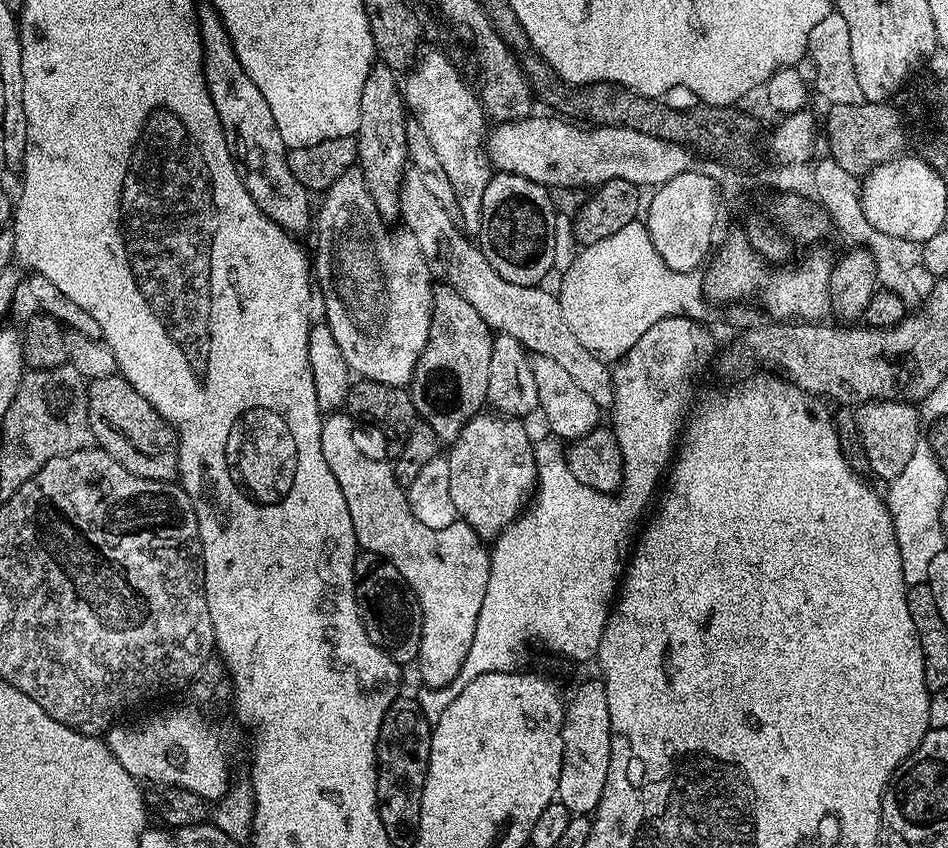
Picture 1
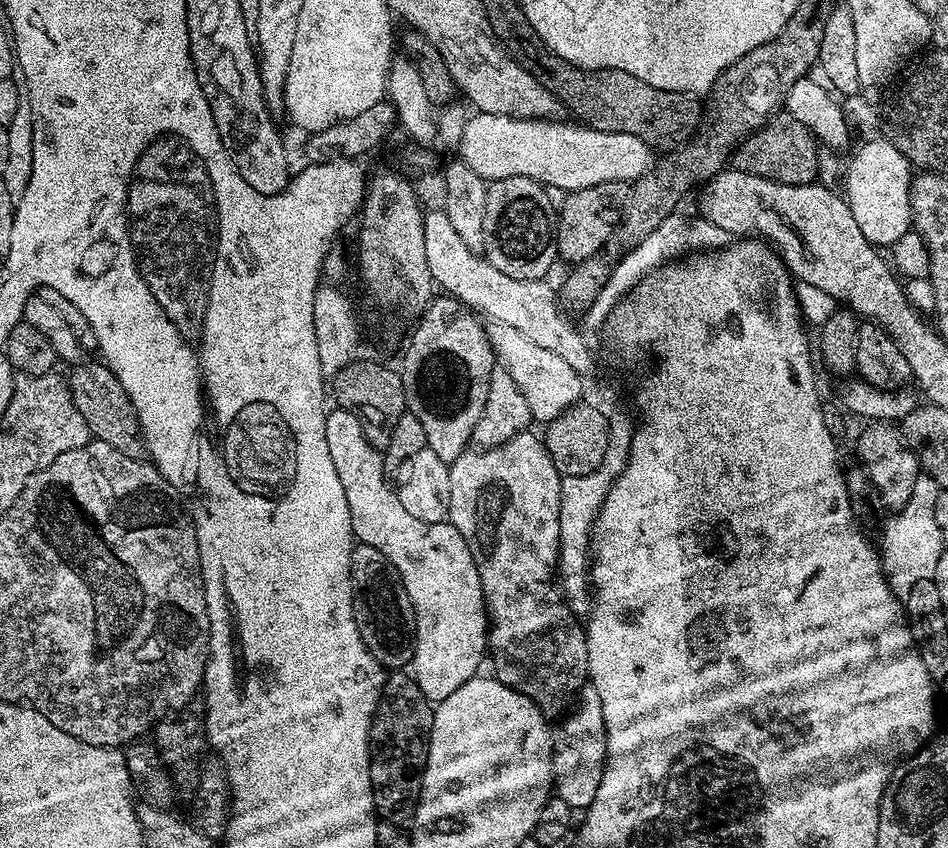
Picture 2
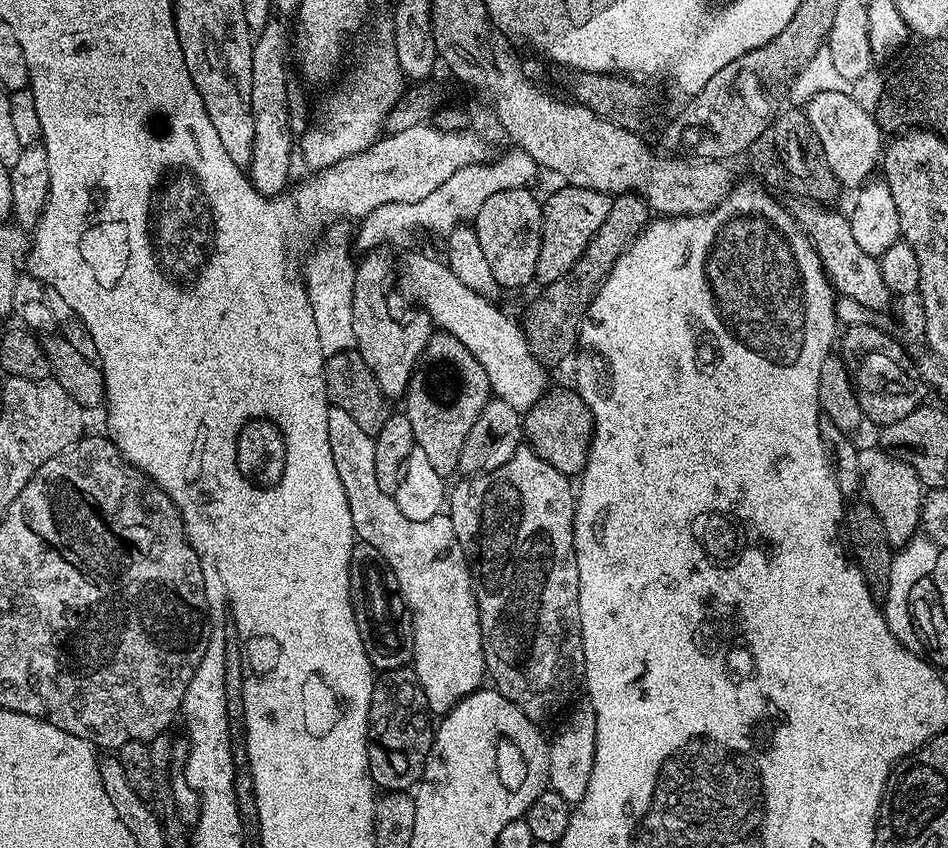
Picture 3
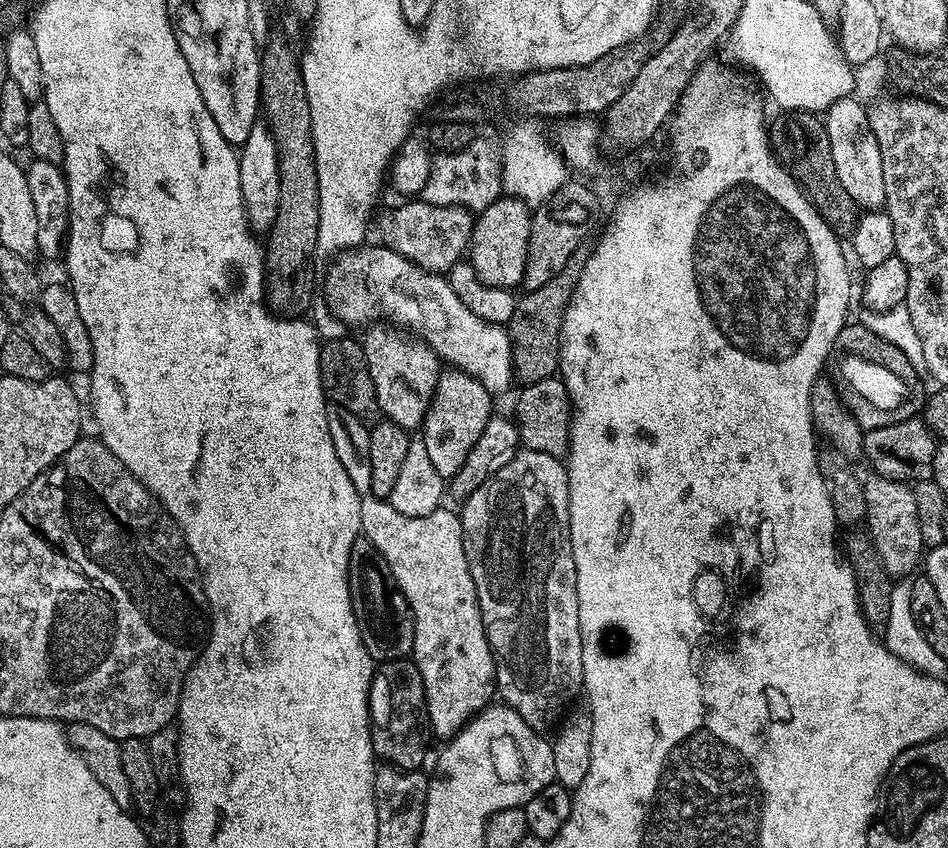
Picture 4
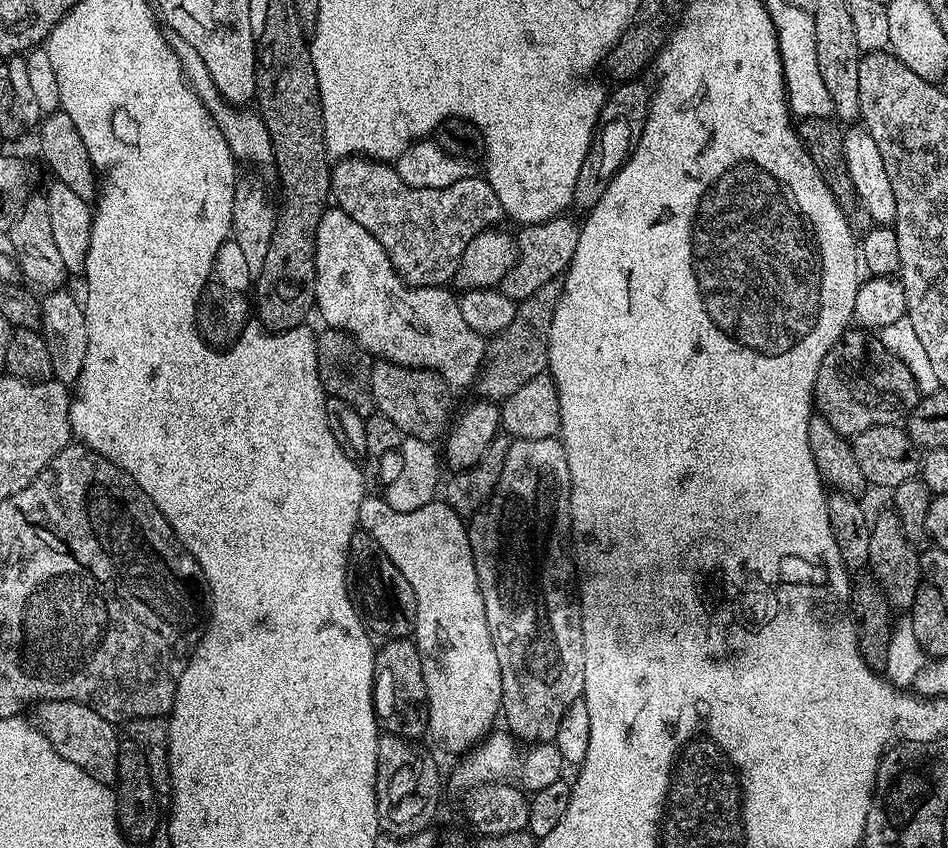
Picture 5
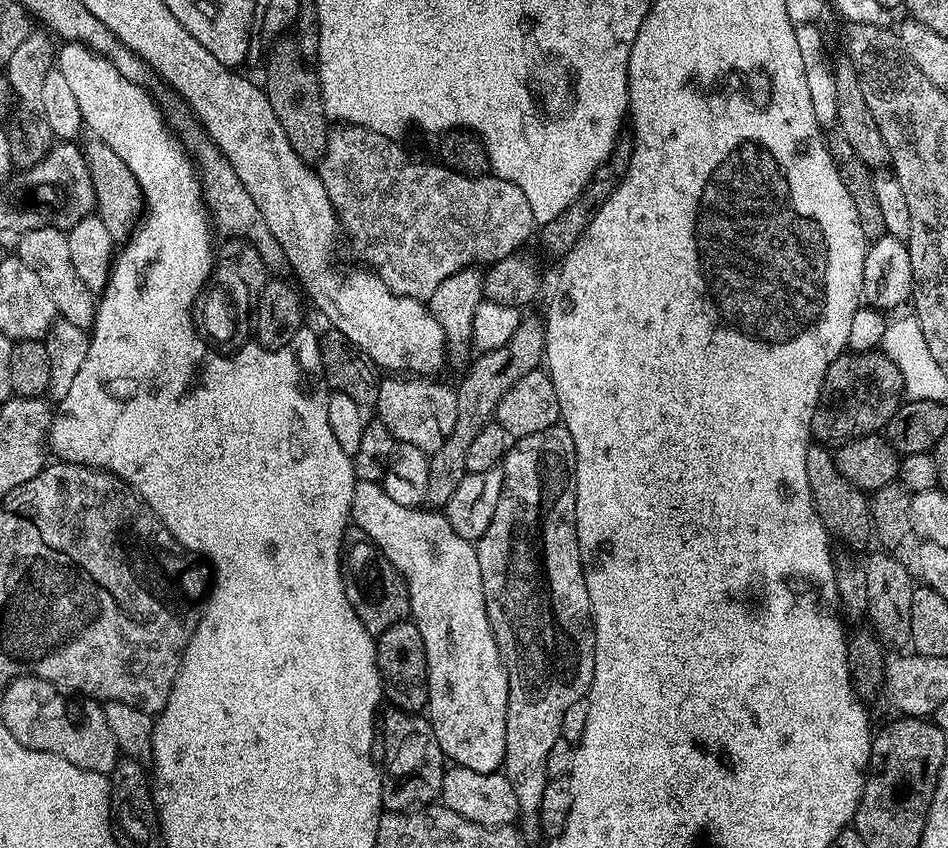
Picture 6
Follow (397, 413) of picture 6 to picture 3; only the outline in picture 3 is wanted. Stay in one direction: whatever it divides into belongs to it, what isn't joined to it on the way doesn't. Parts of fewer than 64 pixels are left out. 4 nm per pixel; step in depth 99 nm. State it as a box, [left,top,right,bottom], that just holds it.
[354,252,434,398]

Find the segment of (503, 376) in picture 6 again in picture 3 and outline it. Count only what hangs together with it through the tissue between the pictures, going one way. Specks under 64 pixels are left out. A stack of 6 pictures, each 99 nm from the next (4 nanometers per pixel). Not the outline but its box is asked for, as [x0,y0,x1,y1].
[522,193,650,366]

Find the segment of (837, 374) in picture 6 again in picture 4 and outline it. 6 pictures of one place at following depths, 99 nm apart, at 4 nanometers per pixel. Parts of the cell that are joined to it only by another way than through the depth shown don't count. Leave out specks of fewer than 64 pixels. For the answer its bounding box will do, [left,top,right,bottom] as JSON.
[832,323,926,428]

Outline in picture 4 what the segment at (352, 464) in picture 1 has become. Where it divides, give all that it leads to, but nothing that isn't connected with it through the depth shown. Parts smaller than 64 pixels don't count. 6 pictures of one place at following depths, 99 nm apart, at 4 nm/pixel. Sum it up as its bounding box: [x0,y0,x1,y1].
[360,494,496,738]

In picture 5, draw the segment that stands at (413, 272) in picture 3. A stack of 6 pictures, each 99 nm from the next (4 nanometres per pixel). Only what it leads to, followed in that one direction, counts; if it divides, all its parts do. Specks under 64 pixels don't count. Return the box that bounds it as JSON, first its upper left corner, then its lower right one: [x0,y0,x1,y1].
[314,206,486,389]

